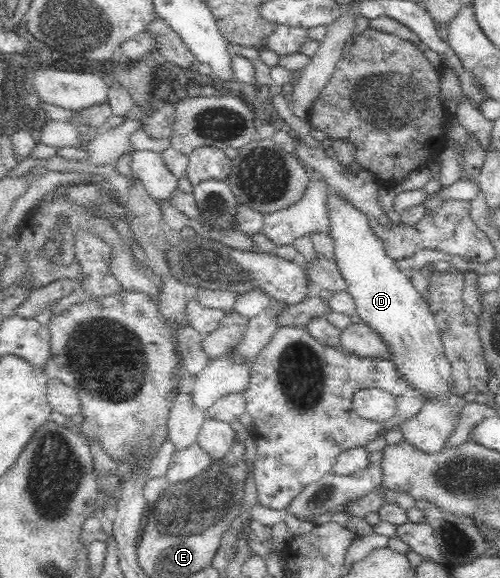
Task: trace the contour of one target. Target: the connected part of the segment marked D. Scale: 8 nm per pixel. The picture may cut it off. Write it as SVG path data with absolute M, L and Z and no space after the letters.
M331 193L327 210L330 237L335 247L335 261L346 280L349 294L354 298L356 313L387 345L389 361L407 385L419 391L426 402L443 402L453 396L452 366L447 360L441 331L434 314L415 290L410 277L399 271L389 257L384 244L371 231L365 213L357 210L341 196Z

